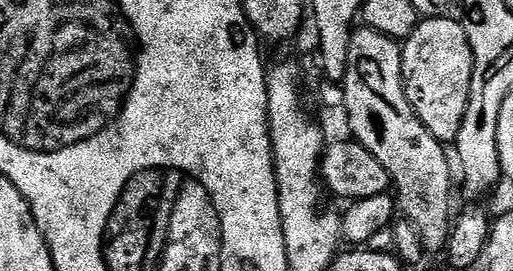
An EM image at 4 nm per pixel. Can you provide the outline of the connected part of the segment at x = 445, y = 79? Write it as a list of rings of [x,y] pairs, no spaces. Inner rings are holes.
[[[449,16],[422,19],[401,50],[401,77],[405,80],[407,98],[423,126],[446,146],[456,141],[459,126],[463,126],[473,77],[473,51],[464,23],[453,19]]]

